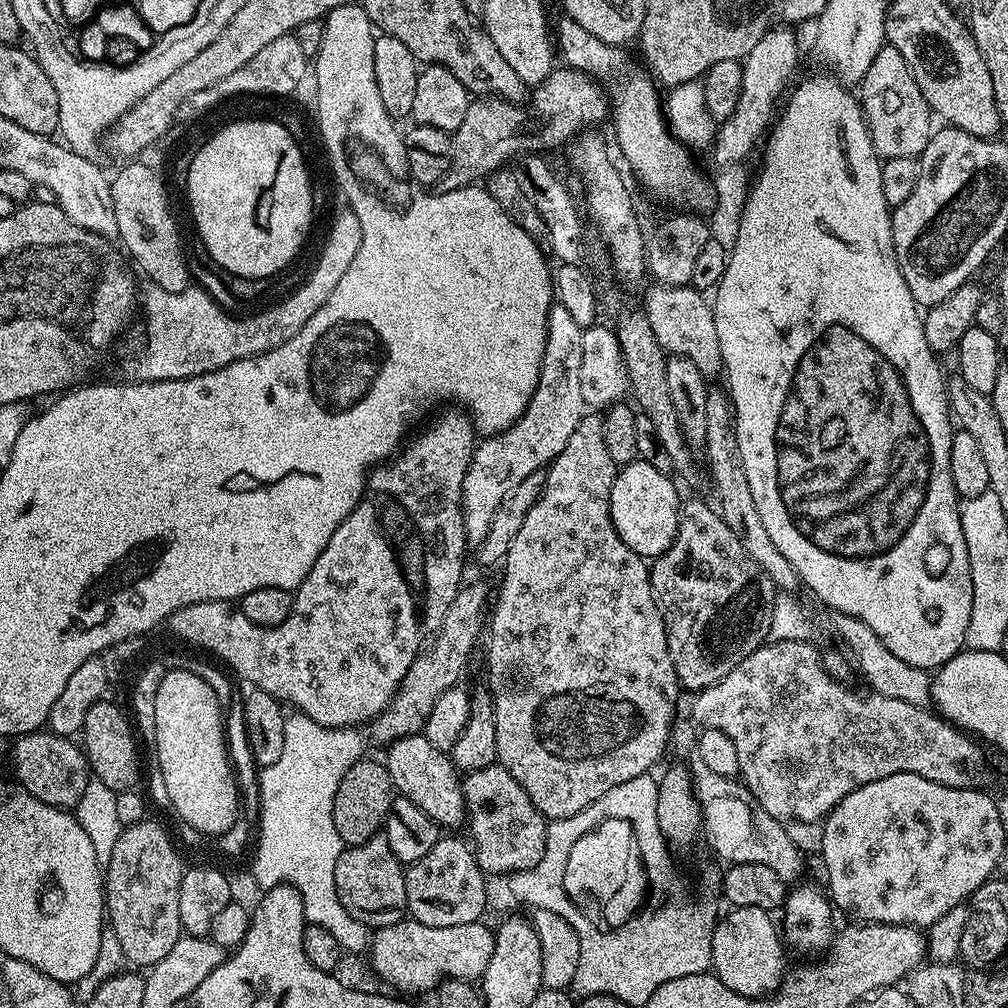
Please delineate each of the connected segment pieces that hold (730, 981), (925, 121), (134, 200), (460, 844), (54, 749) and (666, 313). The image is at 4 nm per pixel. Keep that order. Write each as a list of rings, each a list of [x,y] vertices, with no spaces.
[[[758,906],[733,907],[713,925],[711,969],[724,986],[743,996],[771,995],[784,980],[786,948],[779,930],[767,909]]]
[[[891,46],[878,50],[874,62],[870,62],[870,70],[860,79],[858,99],[877,156],[884,160],[918,158],[926,150],[934,131],[934,113],[926,98],[922,98],[922,90],[918,90],[918,82],[914,82],[914,74],[898,50]]]
[[[128,162],[124,169],[110,180],[112,189],[112,201],[114,202],[114,218],[116,219],[116,236],[118,240],[128,247],[130,255],[136,259],[136,264],[148,275],[147,279],[167,292],[181,292],[190,287],[188,280],[188,260],[179,248],[176,248],[176,241],[182,237],[181,232],[172,227],[172,220],[167,212],[168,201],[163,196],[168,193],[164,178],[156,173],[154,168],[144,166],[137,162]]]
[[[445,835],[418,862],[407,865],[404,873],[406,882],[406,912],[411,919],[426,926],[462,926],[475,924],[484,912],[488,892],[484,889],[486,874],[478,866],[475,851],[469,841],[455,840],[455,835]]]
[[[51,730],[30,732],[27,736],[19,737],[13,744],[16,744],[12,748],[12,768],[16,771],[15,783],[21,784],[30,795],[38,798],[38,802],[46,802],[50,806],[65,810],[75,809],[90,779],[88,757],[84,755],[83,747],[75,739],[57,736]]]
[[[653,283],[648,297],[642,301],[644,313],[648,316],[650,330],[662,345],[668,356],[681,356],[694,362],[705,378],[719,377],[724,370],[722,346],[718,342],[716,314],[705,293],[691,286],[670,286]]]

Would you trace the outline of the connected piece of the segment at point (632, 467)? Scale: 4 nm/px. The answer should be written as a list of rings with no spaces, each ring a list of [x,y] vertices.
[[[644,458],[623,465],[617,471],[616,481],[610,490],[612,521],[622,542],[626,542],[630,550],[642,557],[655,558],[662,555],[676,537],[682,496],[676,493],[672,478],[669,473],[654,470],[652,463]]]

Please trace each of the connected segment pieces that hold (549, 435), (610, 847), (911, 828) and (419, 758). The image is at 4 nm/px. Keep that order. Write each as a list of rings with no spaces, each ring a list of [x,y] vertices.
[[[553,303],[548,315],[548,341],[538,386],[526,410],[506,431],[481,439],[472,451],[460,499],[460,508],[464,512],[464,539],[469,549],[475,550],[484,541],[494,510],[498,510],[506,494],[514,490],[522,478],[547,469],[556,456],[562,454],[566,442],[570,442],[570,434],[574,434],[578,422],[586,415],[579,376],[583,333],[584,329],[570,318],[569,311]]]
[[[608,816],[608,818],[600,818],[598,822],[594,822],[590,828],[582,830],[574,844],[568,846],[568,856],[566,856],[566,864],[562,864],[562,890],[564,896],[568,898],[568,902],[572,904],[572,908],[576,908],[586,920],[586,924],[594,926],[616,926],[618,920],[610,920],[608,918],[608,904],[612,902],[612,898],[616,898],[616,894],[622,892],[624,884],[626,884],[626,874],[628,874],[628,852],[630,852],[630,844],[632,840],[640,840],[640,824],[648,822],[648,820],[626,820],[626,816]]]
[[[890,774],[890,778],[878,778],[878,782],[870,782],[850,794],[846,794],[831,812],[824,817],[822,827],[822,846],[819,855],[824,856],[824,872],[828,875],[826,892],[833,905],[840,908],[846,915],[852,916],[853,921],[867,922],[870,924],[910,924],[913,928],[927,929],[936,919],[942,917],[946,911],[958,904],[964,904],[977,892],[983,884],[996,872],[998,854],[1002,854],[1002,846],[1006,843],[1003,834],[1001,819],[999,818],[999,806],[995,799],[987,796],[987,791],[979,788],[955,788],[954,786],[942,786],[938,782],[930,782],[930,778],[922,778],[918,774]]]
[[[422,734],[395,740],[393,744],[387,745],[386,752],[386,767],[392,779],[392,787],[399,795],[414,802],[414,806],[426,810],[426,814],[430,814],[430,818],[434,818],[434,822],[445,829],[456,830],[452,828],[459,824],[461,827],[465,823],[462,780],[449,753],[438,750],[438,746],[432,745]]]

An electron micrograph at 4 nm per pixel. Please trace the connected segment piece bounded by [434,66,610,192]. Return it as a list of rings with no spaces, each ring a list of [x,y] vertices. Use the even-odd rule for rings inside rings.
[[[556,66],[553,67],[552,72],[548,75],[547,78],[542,81],[541,84],[535,85],[530,92],[530,100],[532,96],[532,112],[527,112],[524,109],[524,106],[520,104],[512,104],[509,100],[502,100],[499,98],[476,98],[471,101],[466,110],[466,115],[462,117],[462,126],[458,126],[458,130],[454,133],[451,133],[452,137],[452,149],[450,150],[450,166],[446,170],[446,174],[442,174],[442,178],[438,183],[434,185],[435,191],[438,192],[449,192],[450,190],[458,190],[459,188],[470,188],[473,187],[477,182],[483,181],[485,178],[492,175],[493,172],[501,171],[505,167],[504,164],[508,160],[508,156],[512,156],[515,152],[520,152],[519,154],[548,154],[548,151],[551,148],[556,148],[561,144],[561,146],[567,145],[571,141],[572,137],[579,135],[581,132],[591,129],[593,126],[596,126],[596,123],[600,119],[607,117],[610,112],[610,100],[606,95],[605,89],[604,92],[600,88],[601,85],[597,83],[593,77],[589,76],[587,72],[580,72],[576,68],[569,68],[567,66]]]

